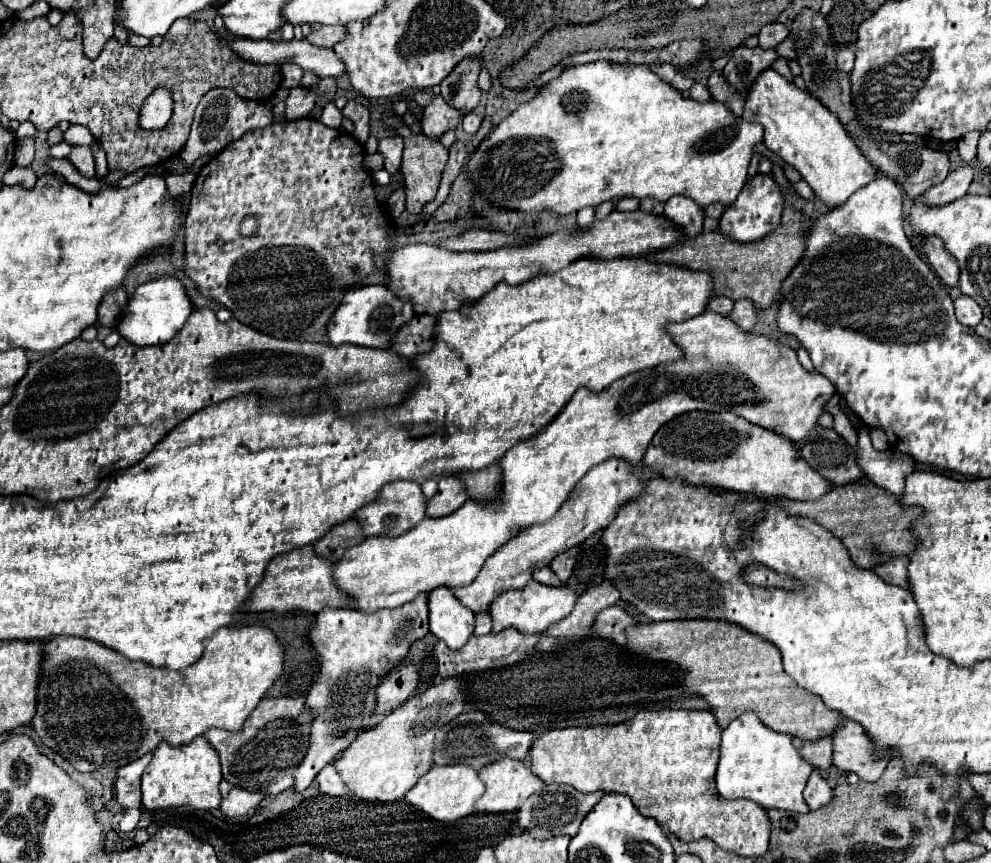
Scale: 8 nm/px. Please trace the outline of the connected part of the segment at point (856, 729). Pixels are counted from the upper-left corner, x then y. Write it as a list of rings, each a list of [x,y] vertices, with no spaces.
[[[844,720],[832,732],[834,766],[842,772],[854,772],[858,778],[874,782],[890,760],[874,758],[874,748],[864,728],[852,720]]]

